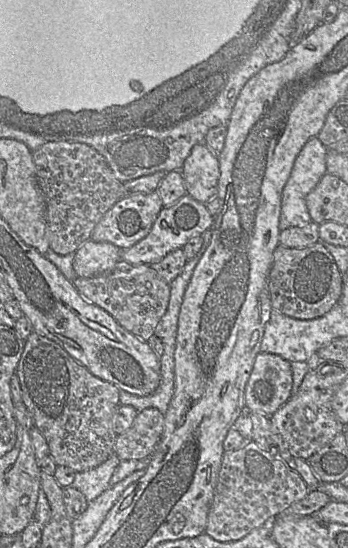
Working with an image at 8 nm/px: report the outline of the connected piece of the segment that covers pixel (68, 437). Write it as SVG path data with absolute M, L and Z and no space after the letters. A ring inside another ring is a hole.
M35 331L25 340L16 373L22 402L46 439L49 454L57 465L82 472L99 466L115 453L117 434L112 419L120 405L120 389L116 385L96 377L62 346Z

